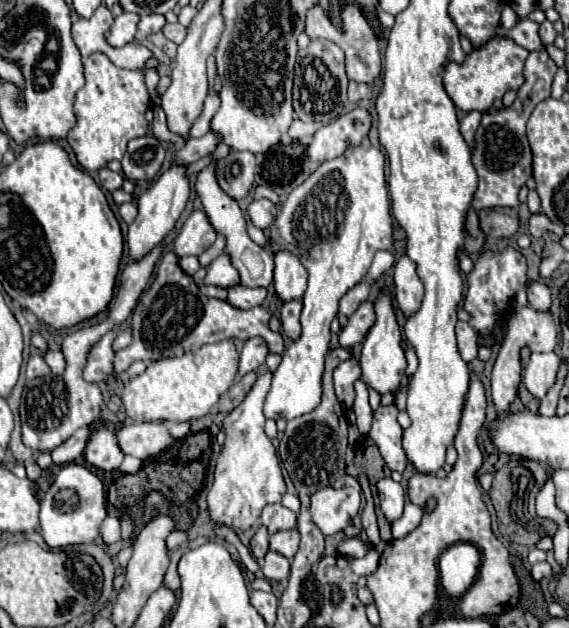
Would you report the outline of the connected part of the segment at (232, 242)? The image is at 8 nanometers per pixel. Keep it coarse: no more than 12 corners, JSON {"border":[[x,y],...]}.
{"border":[[215,159],[195,191],[241,285],[269,287],[273,257],[251,241],[243,211],[219,187]]}

